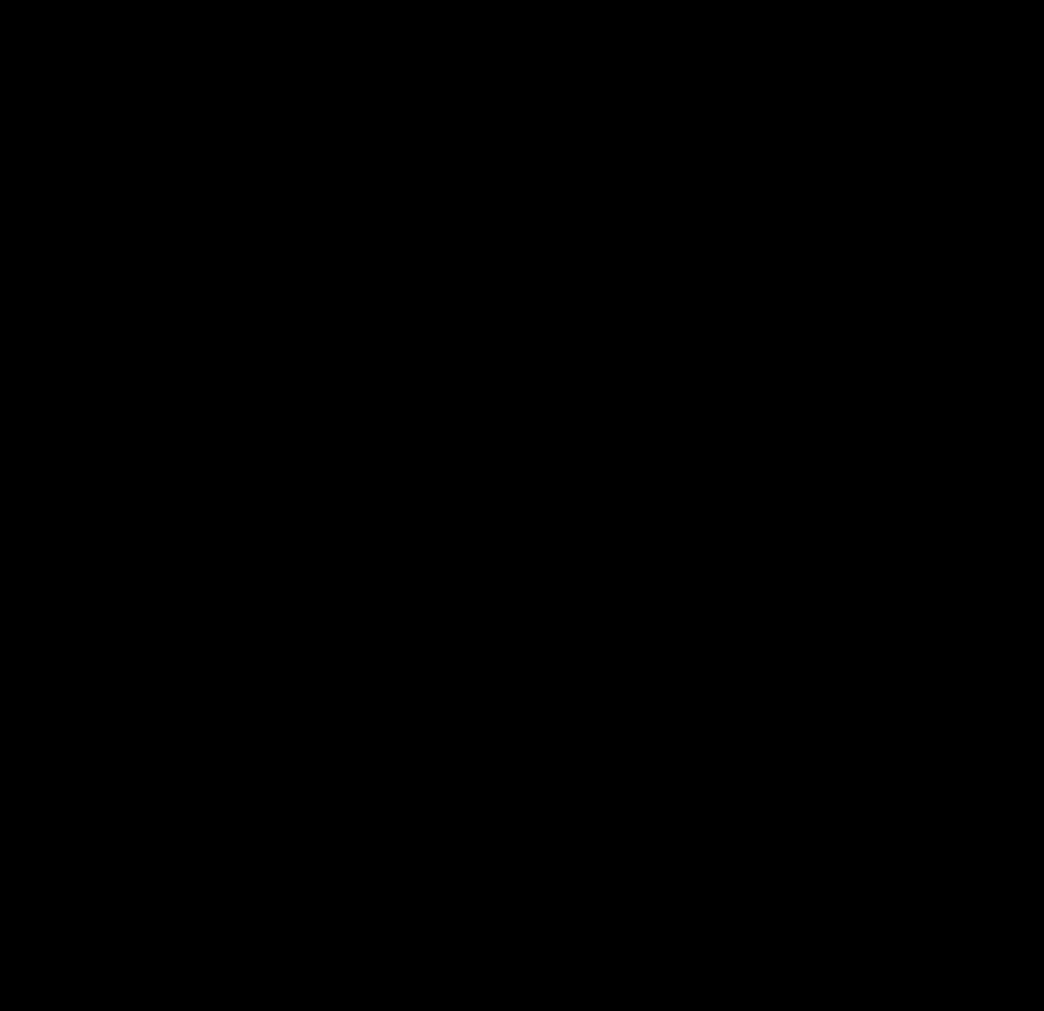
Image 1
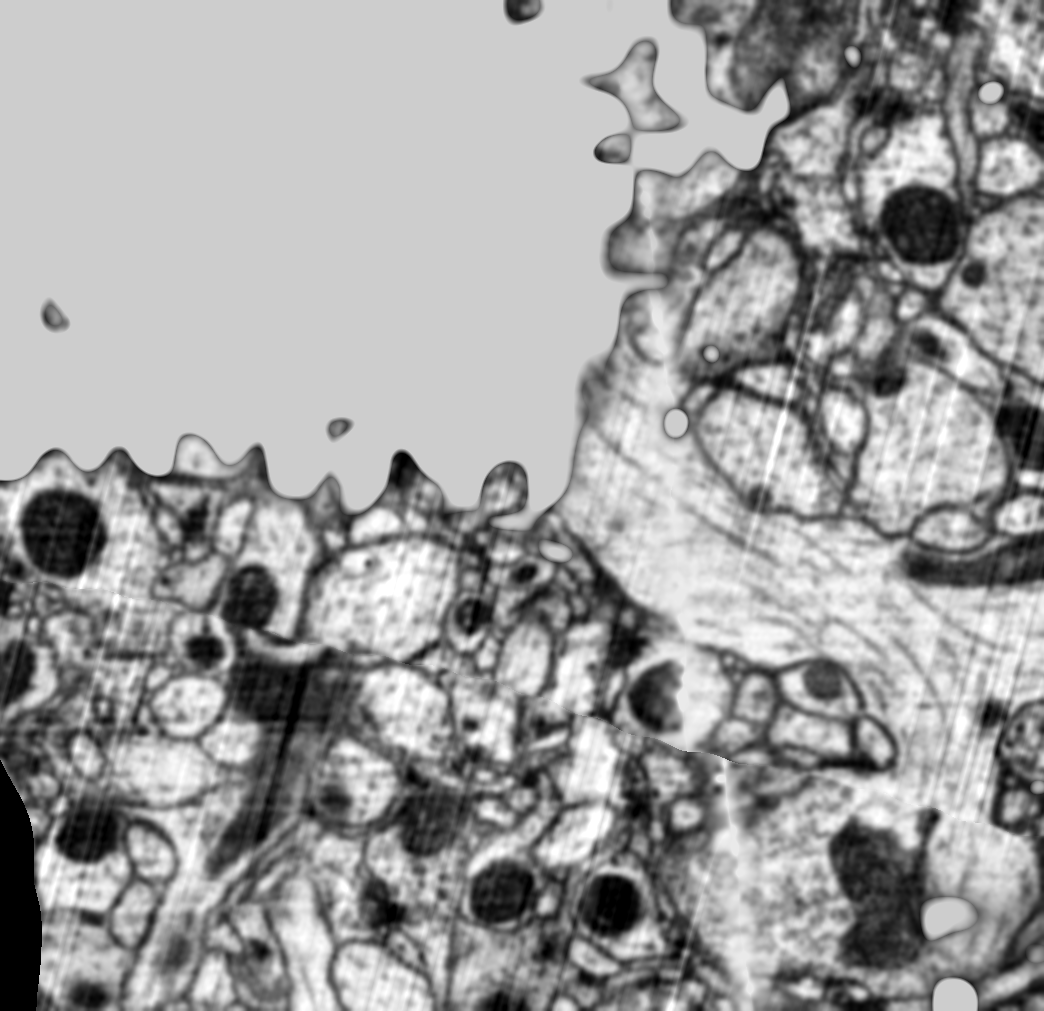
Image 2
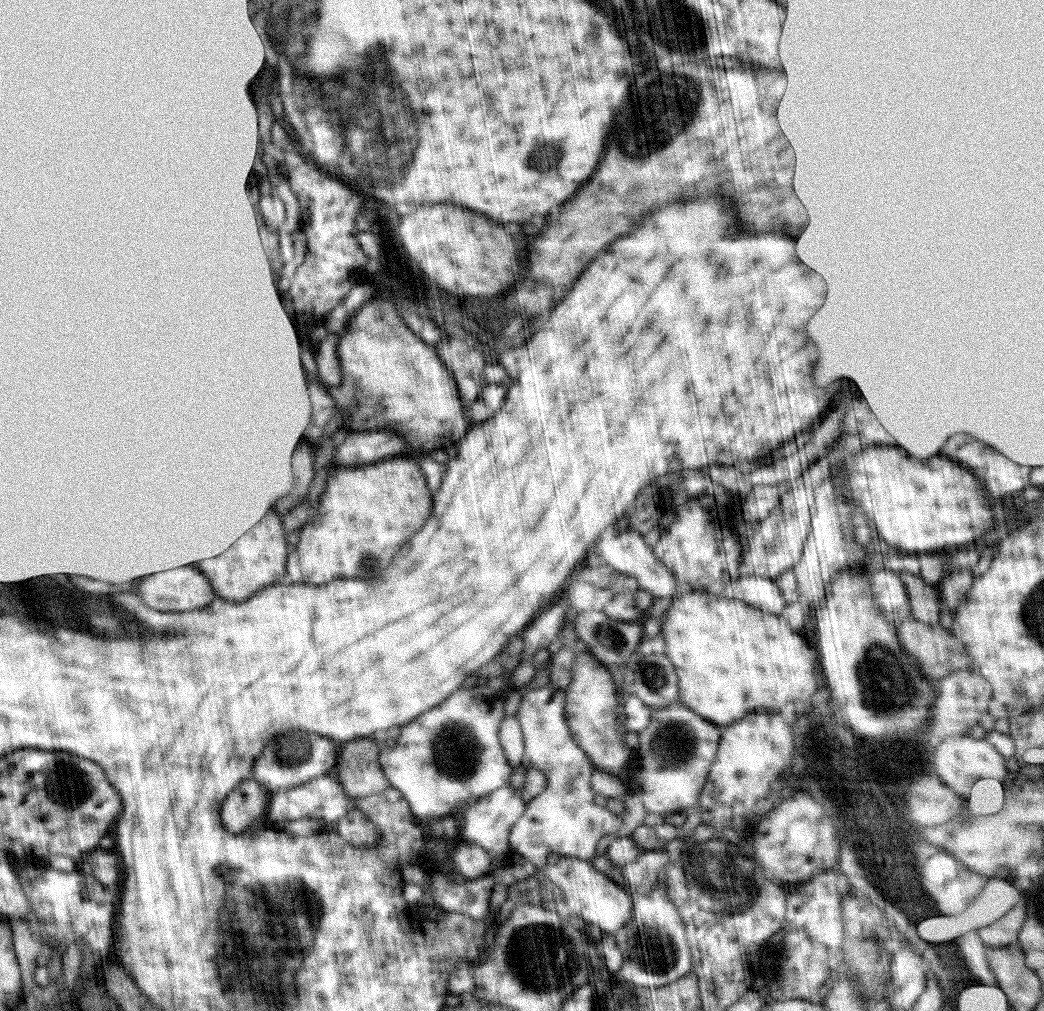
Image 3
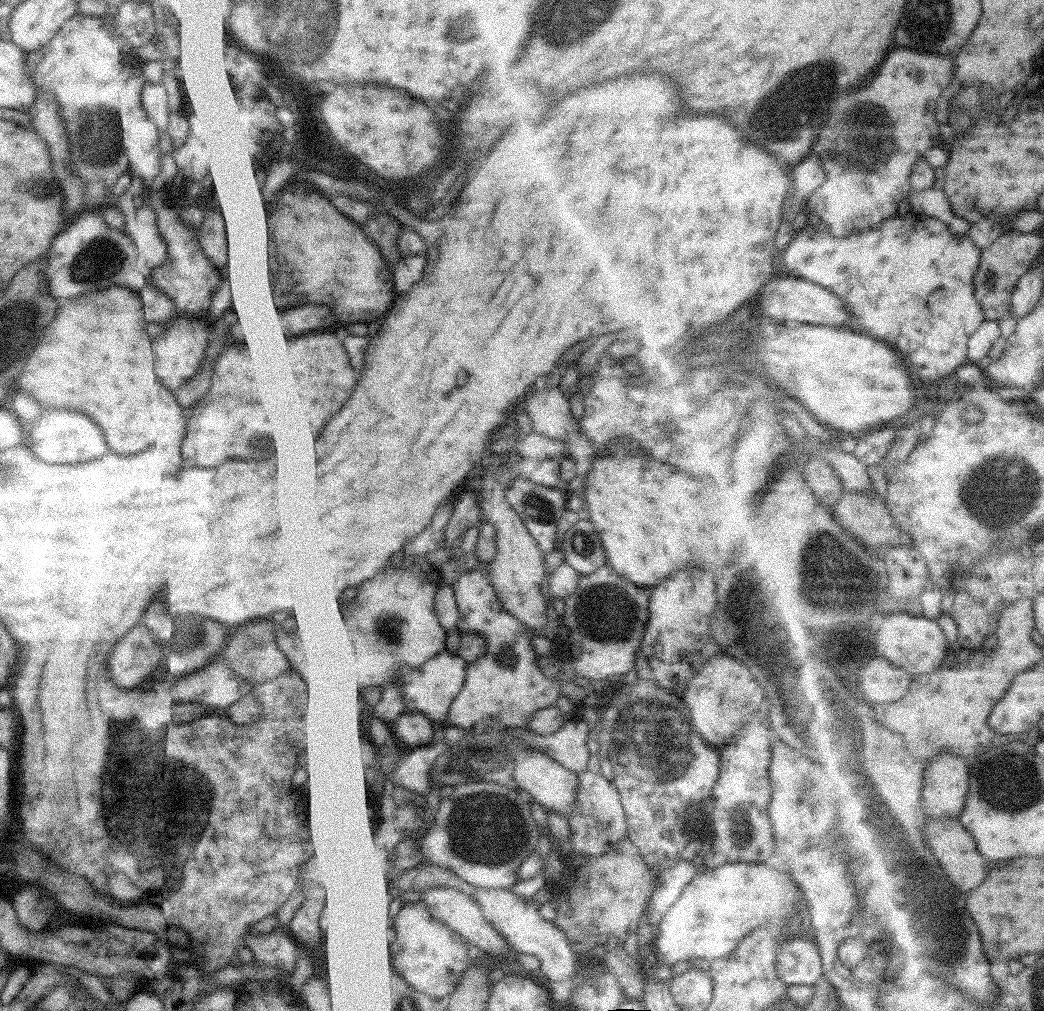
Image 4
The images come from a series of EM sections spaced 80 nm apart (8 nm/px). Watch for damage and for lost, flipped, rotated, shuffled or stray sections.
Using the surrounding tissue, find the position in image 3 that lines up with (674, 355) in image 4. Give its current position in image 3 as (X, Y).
(746, 465)

